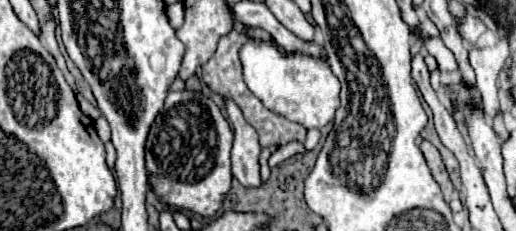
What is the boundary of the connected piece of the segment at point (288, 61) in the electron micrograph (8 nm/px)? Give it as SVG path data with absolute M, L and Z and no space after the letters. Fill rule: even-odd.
M250 38L240 48L240 62L244 70L244 82L268 110L292 122L298 122L308 130L324 128L328 122L334 120L334 112L340 106L340 82L330 72L326 56L310 56L300 52L292 52L290 56L286 56L286 52L274 38Z

